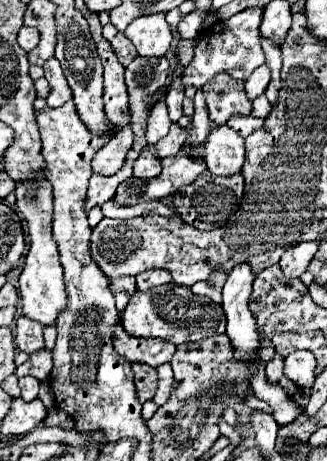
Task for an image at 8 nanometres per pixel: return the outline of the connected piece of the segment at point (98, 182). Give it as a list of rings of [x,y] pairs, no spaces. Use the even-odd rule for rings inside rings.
[[[131,150],[131,152],[127,154],[127,158],[125,158],[123,168],[121,168],[117,174],[113,174],[113,176],[103,176],[103,174],[97,174],[97,172],[91,176],[91,180],[89,180],[89,190],[87,190],[87,204],[85,204],[87,210],[89,210],[91,206],[105,204],[107,200],[111,200],[111,196],[113,196],[115,190],[117,190],[117,186],[133,176],[131,166],[133,166],[137,156],[139,156],[139,154],[137,154],[135,150]]]

